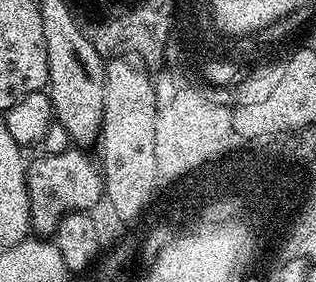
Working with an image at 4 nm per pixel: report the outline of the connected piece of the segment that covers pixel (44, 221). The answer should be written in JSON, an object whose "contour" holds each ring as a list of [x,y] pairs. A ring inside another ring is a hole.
{"contour":[[[68,149],[61,153],[40,154],[40,159],[30,160],[27,168],[27,192],[31,206],[31,231],[43,237],[54,236],[59,222],[70,211],[90,212],[105,199],[103,173],[100,164],[90,159],[83,149]]]}

